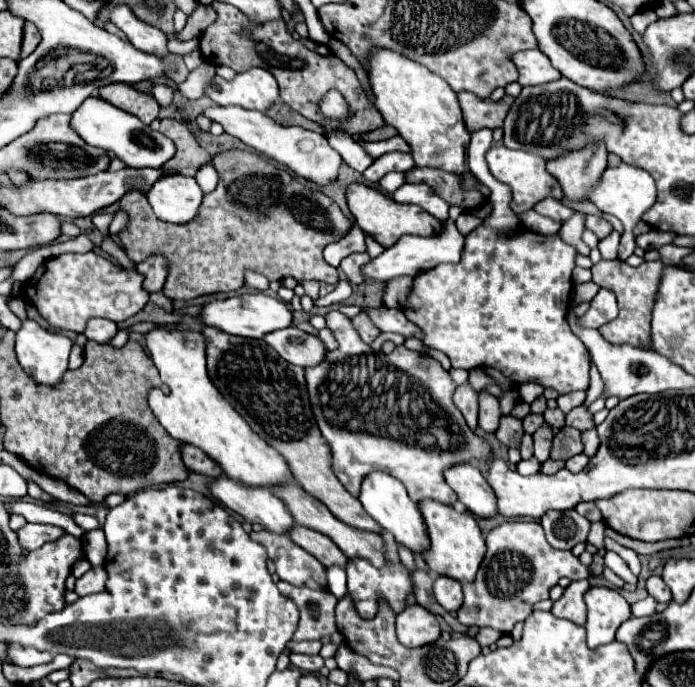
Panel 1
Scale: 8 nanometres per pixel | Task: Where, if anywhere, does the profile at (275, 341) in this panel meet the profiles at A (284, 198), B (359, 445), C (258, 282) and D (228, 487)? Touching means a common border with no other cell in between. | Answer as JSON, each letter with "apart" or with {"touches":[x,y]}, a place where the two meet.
{"A":"apart","B":{"touches":[319,362]},"C":"apart","D":"apart"}

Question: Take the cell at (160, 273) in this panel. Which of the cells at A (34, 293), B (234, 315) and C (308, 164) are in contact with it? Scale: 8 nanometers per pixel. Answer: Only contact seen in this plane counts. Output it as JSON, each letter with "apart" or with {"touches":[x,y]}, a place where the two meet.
{"A":{"touches":[143,280]},"B":"apart","C":"apart"}

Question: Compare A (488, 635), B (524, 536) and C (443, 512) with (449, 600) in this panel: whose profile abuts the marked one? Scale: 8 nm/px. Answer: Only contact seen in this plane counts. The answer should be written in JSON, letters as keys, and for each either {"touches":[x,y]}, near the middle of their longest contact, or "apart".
{"A":"apart","B":{"touches":[463,599]},"C":{"touches":[449,577]}}

